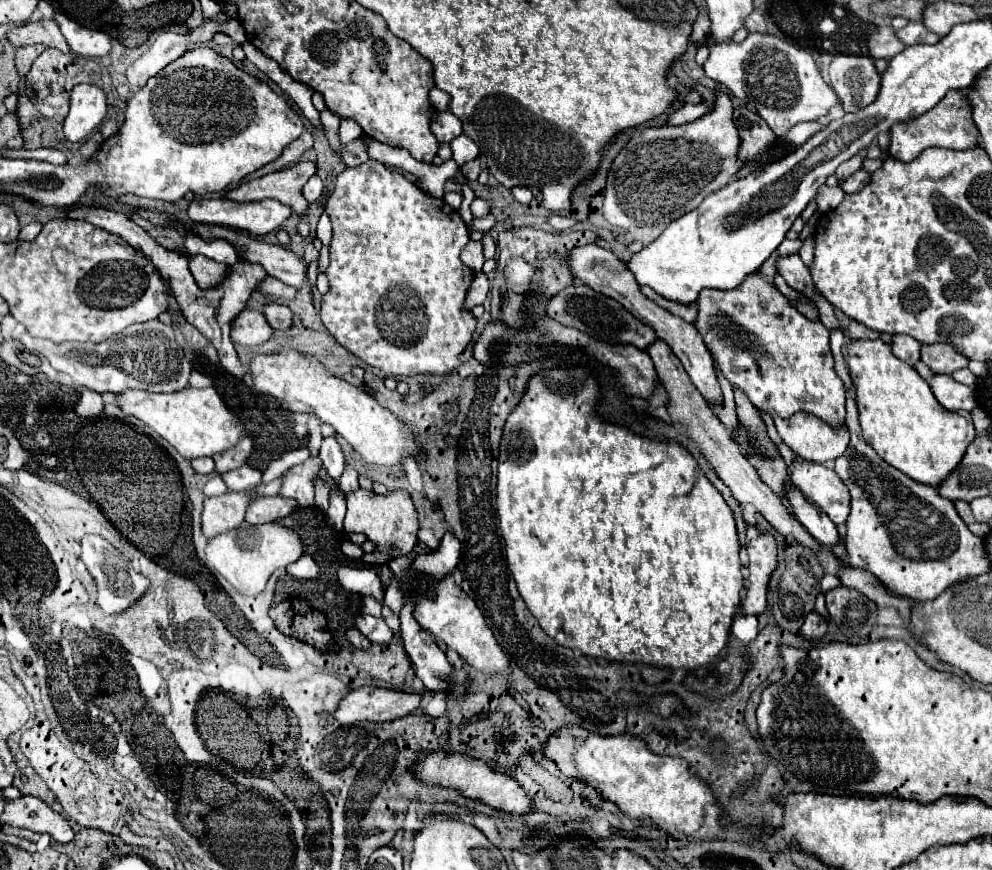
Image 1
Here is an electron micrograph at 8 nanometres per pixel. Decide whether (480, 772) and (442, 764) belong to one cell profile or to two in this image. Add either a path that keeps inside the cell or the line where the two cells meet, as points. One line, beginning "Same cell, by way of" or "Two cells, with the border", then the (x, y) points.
Same cell, by way of (461, 769)

